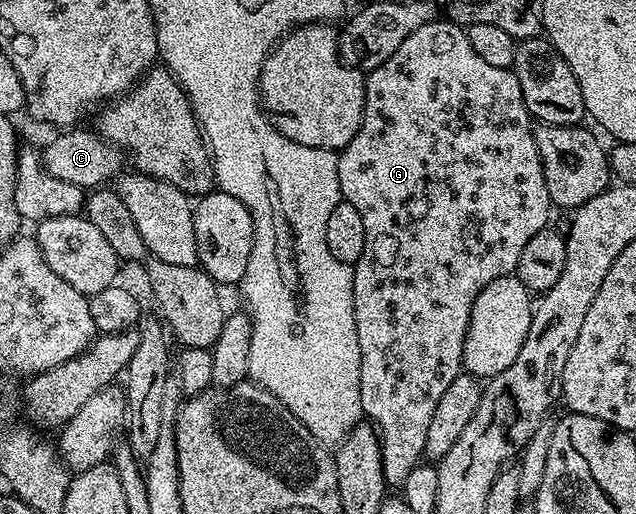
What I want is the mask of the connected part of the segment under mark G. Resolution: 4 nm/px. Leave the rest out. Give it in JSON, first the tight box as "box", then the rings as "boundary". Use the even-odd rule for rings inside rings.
{"box":[337,20,553,488],"boundary":[[[450,20],[426,22],[424,26],[417,28],[417,32],[413,32],[405,39],[393,56],[389,56],[379,67],[372,69],[366,75],[365,81],[367,91],[365,92],[365,108],[363,109],[361,128],[357,132],[357,136],[353,136],[353,140],[349,140],[347,147],[338,151],[339,167],[337,168],[337,176],[339,177],[341,192],[343,193],[342,201],[353,204],[353,208],[357,208],[357,212],[361,215],[361,221],[365,223],[365,248],[361,251],[361,256],[358,260],[353,263],[355,271],[355,279],[353,280],[353,312],[355,313],[355,323],[357,324],[357,344],[361,348],[361,408],[366,421],[375,427],[379,436],[383,481],[388,487],[395,486],[395,488],[399,488],[402,487],[405,476],[409,476],[409,472],[413,472],[413,468],[420,465],[421,459],[424,457],[425,440],[429,436],[429,424],[433,424],[433,412],[437,412],[437,400],[441,400],[441,395],[444,394],[445,388],[449,388],[449,384],[453,384],[455,377],[463,370],[463,341],[469,328],[469,316],[473,308],[473,300],[477,300],[477,296],[481,292],[481,288],[485,288],[485,284],[489,284],[506,274],[514,274],[517,268],[517,260],[521,260],[521,251],[524,250],[525,244],[529,244],[529,240],[533,240],[533,236],[537,236],[537,232],[541,232],[548,225],[547,217],[550,216],[551,210],[553,211],[553,203],[549,196],[549,188],[545,184],[545,172],[541,164],[541,156],[537,152],[533,119],[527,111],[527,105],[521,92],[521,84],[517,84],[517,76],[514,69],[497,68],[494,64],[488,64],[483,57],[477,56],[477,52],[473,52],[473,44],[469,44],[469,36],[464,27]]]}

